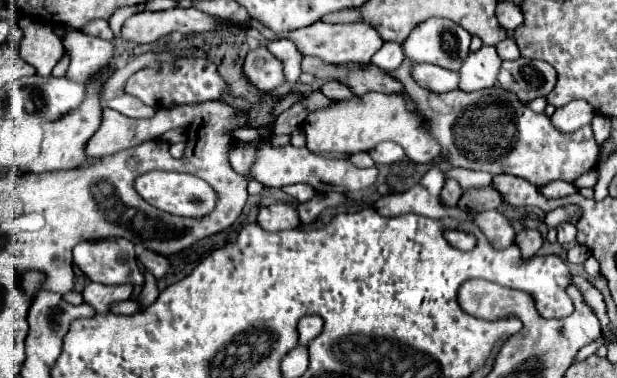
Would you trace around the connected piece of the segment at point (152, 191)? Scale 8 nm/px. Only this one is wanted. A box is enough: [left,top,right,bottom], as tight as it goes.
[136,171,218,217]

